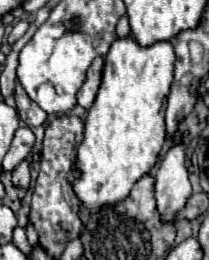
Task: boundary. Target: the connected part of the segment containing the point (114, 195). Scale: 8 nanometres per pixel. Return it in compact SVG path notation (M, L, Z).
M127 36L117 38L109 48L109 54L105 56L101 88L87 112L83 142L79 144L75 160L75 168L81 174L73 180L73 192L79 198L81 208L87 212L99 212L103 206L125 200L135 182L155 168L159 152L165 144L165 104L173 82L173 64L175 52L171 42L157 42L149 48L141 48L131 36Z

